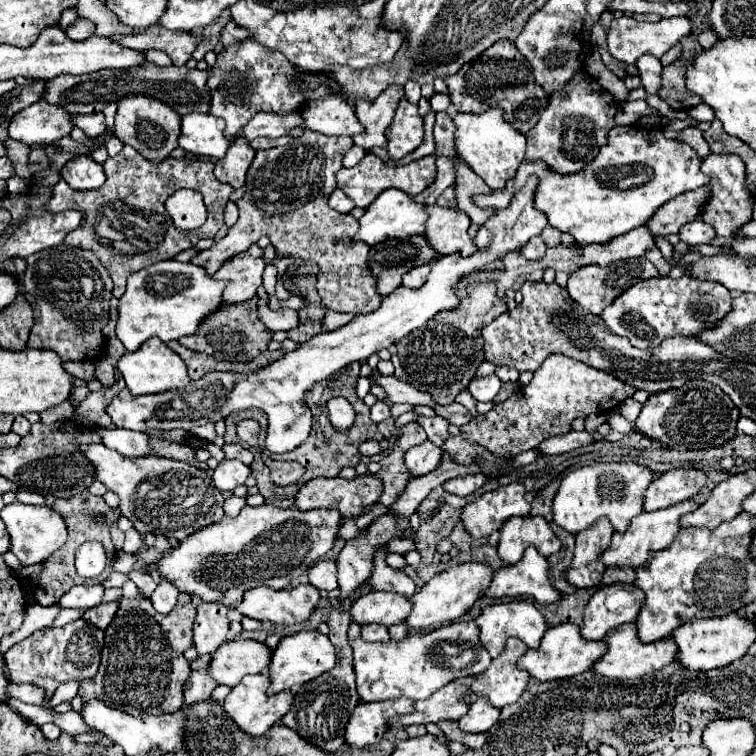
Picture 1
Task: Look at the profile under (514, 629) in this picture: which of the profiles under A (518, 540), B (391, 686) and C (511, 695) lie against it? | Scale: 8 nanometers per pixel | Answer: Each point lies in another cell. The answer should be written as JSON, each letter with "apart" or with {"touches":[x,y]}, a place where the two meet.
{"A":"apart","B":{"touches":[481,641]},"C":{"touches":[508,639]}}

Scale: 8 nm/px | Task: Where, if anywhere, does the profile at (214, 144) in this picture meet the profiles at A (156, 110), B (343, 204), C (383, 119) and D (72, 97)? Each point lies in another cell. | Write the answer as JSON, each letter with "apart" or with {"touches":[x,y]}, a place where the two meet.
{"A":{"touches":[180,131]},"B":"apart","C":"apart","D":{"touches":[195,111]}}

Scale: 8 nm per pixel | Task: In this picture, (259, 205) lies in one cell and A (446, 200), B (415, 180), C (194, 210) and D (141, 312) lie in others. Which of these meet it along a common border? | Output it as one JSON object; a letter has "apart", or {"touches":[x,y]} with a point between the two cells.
{"A":"apart","B":{"touches":[336,176]},"C":"apart","D":{"touches":[201,267]}}

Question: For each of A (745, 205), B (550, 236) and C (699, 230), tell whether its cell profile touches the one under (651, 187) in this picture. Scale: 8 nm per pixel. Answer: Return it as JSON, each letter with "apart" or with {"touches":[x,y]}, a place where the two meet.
{"A":{"touches":[703,172]},"B":{"touches":[555,227]},"C":"apart"}

